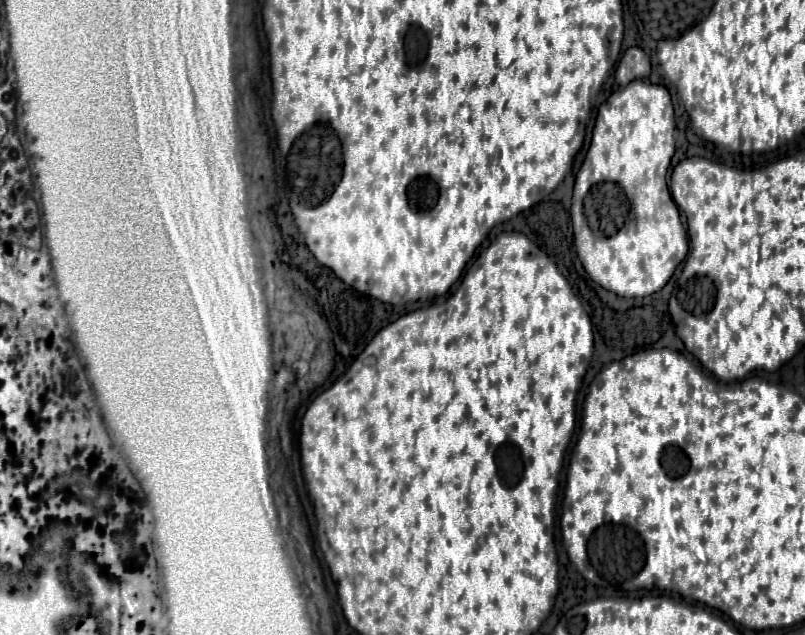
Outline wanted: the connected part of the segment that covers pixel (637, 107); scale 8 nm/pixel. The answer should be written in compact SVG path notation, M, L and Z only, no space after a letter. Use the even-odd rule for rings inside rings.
M635 80L631 84L627 84L623 90L613 92L609 96L609 100L605 104L601 104L599 112L597 112L597 120L595 120L595 130L593 130L593 140L591 140L591 148L587 152L587 158L577 174L575 180L575 192L573 192L573 200L571 200L571 222L573 222L573 234L575 234L575 248L577 248L577 256L583 262L585 272L589 274L589 278L593 282L597 282L599 286L603 286L609 292L615 292L621 298L643 298L643 296L651 296L655 292L659 292L675 274L677 266L685 260L687 250L689 250L689 242L687 242L687 232L681 224L679 218L679 210L669 194L667 188L667 170L671 164L671 158L675 154L675 116L673 116L673 104L671 104L671 96L663 86L653 86L649 82L641 82Z

